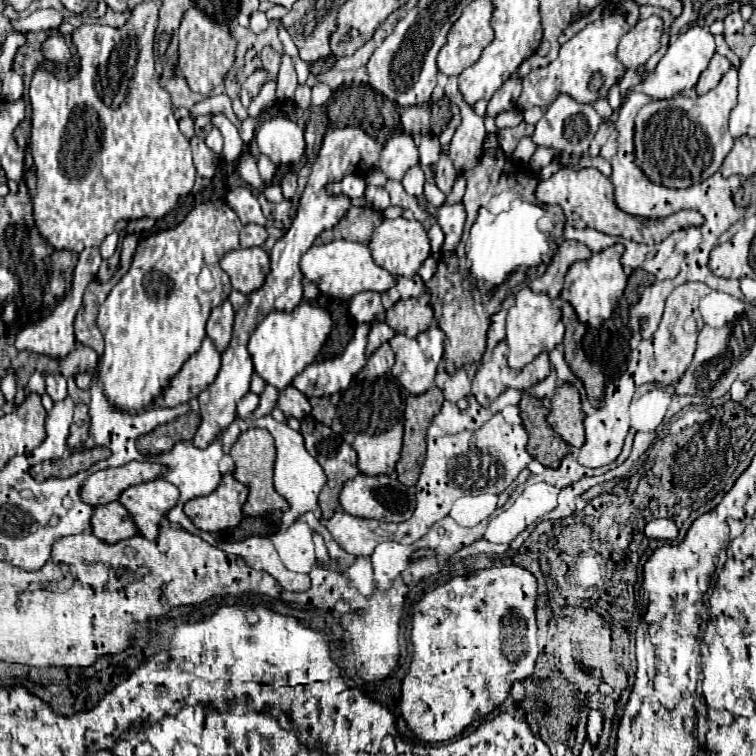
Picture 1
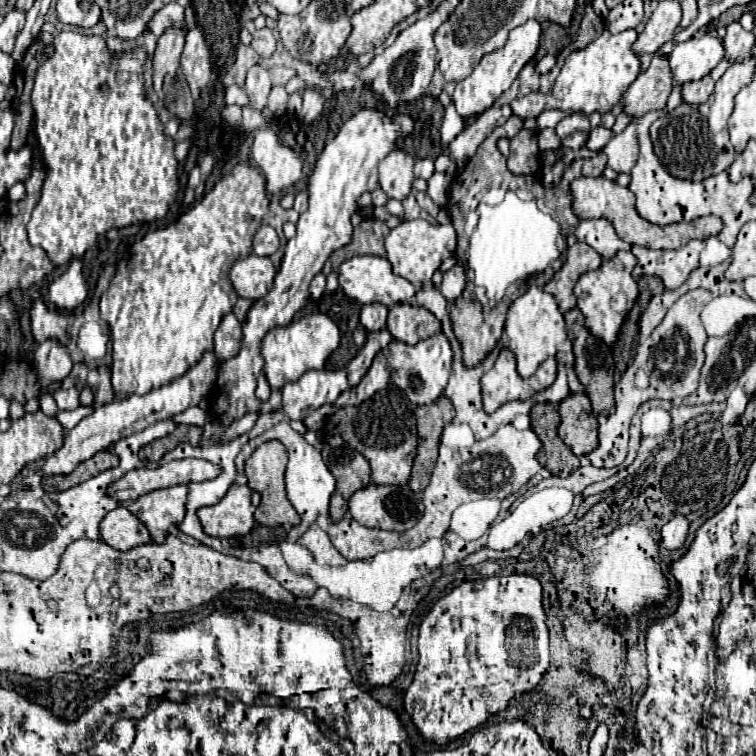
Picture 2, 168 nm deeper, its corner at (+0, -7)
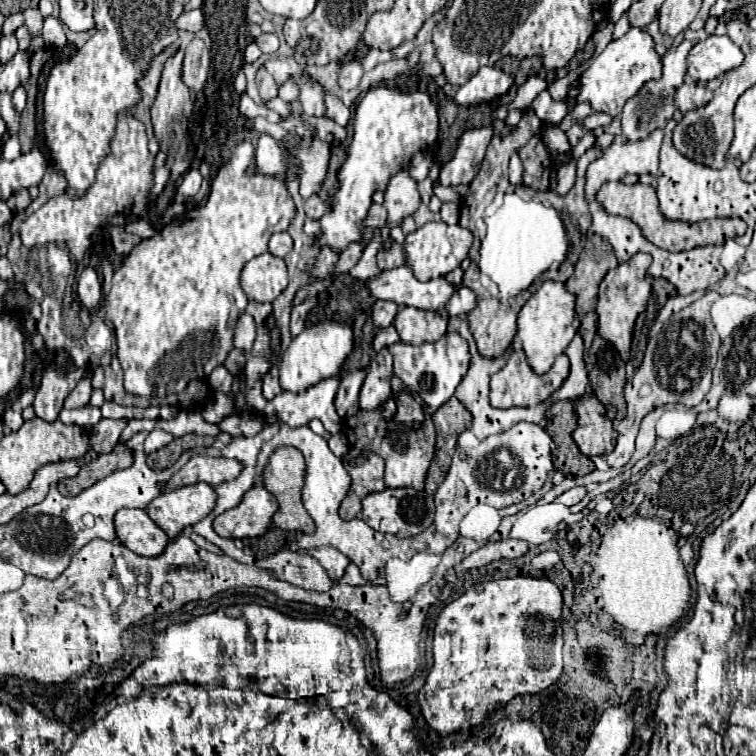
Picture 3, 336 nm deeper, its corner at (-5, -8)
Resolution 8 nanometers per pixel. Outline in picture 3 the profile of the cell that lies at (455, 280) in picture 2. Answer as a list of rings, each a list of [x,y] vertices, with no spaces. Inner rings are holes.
[[[455,285],[455,293],[451,295],[451,299],[449,299],[449,303],[447,303],[449,315],[463,317],[463,315],[467,315],[473,307],[475,307],[475,293],[473,293],[471,289],[467,289],[465,285]]]

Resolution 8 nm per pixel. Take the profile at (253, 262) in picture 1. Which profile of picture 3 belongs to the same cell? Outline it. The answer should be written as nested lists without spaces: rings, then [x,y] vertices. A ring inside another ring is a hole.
[[[271,253],[251,259],[241,271],[241,287],[253,301],[273,301],[287,287],[285,261]]]

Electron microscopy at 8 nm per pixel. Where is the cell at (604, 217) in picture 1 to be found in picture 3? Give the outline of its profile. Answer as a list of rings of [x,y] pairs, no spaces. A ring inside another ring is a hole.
[[[609,181],[597,191],[597,203],[611,215],[621,215],[621,217],[631,219],[635,225],[639,225],[639,229],[647,241],[651,241],[653,245],[657,245],[665,251],[685,251],[685,249],[693,249],[699,245],[723,245],[725,239],[743,235],[747,229],[747,225],[739,217],[707,219],[701,223],[667,221],[667,219],[663,219],[663,215],[659,215],[659,203],[655,199],[655,189],[651,185],[641,185],[641,183],[625,185],[621,181]]]

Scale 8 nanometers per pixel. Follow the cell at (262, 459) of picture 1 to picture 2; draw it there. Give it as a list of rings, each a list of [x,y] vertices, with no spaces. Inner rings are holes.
[[[270,440],[270,442],[258,446],[256,452],[246,460],[248,486],[252,490],[260,492],[260,496],[262,496],[262,502],[260,502],[254,518],[256,518],[256,522],[260,522],[264,526],[282,526],[282,524],[296,526],[300,522],[300,516],[294,510],[294,506],[290,504],[290,500],[286,498],[286,490],[284,490],[286,462],[288,462],[288,450],[278,440]]]

